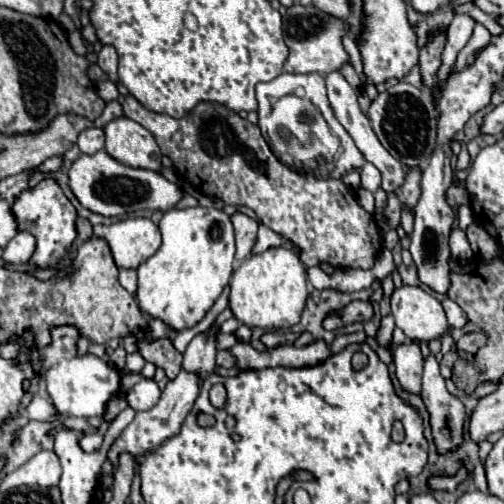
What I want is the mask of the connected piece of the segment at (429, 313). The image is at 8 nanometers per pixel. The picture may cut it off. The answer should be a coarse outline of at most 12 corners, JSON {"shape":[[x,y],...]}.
{"shape":[[418,286],[394,290],[396,326],[432,342],[450,328],[440,300]]}

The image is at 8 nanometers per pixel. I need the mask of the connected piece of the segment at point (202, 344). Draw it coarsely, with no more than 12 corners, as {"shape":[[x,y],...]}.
{"shape":[[214,328],[198,334],[184,352],[182,368],[206,378],[214,374]]}

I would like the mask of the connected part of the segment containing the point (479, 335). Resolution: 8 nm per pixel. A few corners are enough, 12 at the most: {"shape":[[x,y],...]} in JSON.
{"shape":[[484,332],[464,334],[452,350],[476,354],[486,344]]}

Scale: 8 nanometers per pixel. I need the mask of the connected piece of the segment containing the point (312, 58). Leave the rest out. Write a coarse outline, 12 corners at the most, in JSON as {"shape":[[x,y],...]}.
{"shape":[[294,4],[282,28],[286,72],[350,64],[346,20]]}

